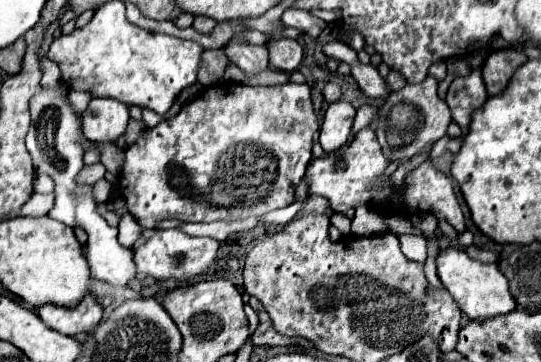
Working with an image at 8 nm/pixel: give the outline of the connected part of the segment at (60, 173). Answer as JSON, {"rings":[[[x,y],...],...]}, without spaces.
{"rings":[[[58,83],[56,87],[40,87],[40,91],[30,101],[30,115],[32,123],[26,135],[26,149],[34,161],[34,169],[38,173],[44,173],[52,177],[54,181],[54,193],[56,203],[54,209],[48,213],[48,217],[76,229],[84,229],[88,233],[88,263],[92,269],[94,279],[102,279],[110,285],[126,285],[136,275],[132,249],[126,249],[118,243],[118,231],[114,227],[108,227],[108,223],[102,219],[102,215],[96,211],[96,201],[92,197],[92,187],[78,183],[78,173],[84,167],[84,149],[80,145],[82,125],[80,115],[68,101],[68,89]]]}

